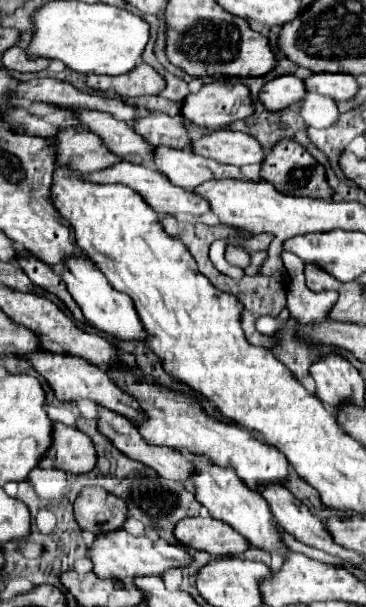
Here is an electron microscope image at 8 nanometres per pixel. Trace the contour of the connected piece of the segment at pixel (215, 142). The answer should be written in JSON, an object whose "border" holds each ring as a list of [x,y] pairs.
{"border":[[[218,130],[202,136],[200,140],[192,142],[192,150],[220,164],[232,164],[240,168],[248,164],[262,164],[266,156],[266,150],[254,136],[234,130]]]}

